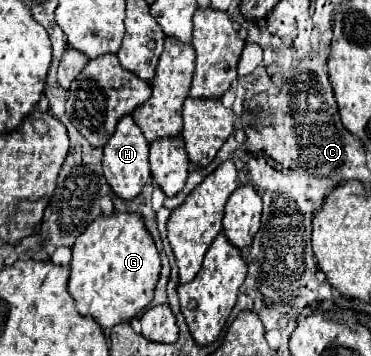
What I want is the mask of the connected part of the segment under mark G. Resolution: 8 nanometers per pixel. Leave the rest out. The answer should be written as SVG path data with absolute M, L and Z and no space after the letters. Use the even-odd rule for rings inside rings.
M113 212L109 216L95 218L83 234L77 236L73 244L73 260L69 264L69 294L73 296L79 314L95 318L101 328L113 328L119 322L129 322L137 312L153 300L153 290L161 272L161 258L155 248L155 242L145 228L145 220L135 212Z

